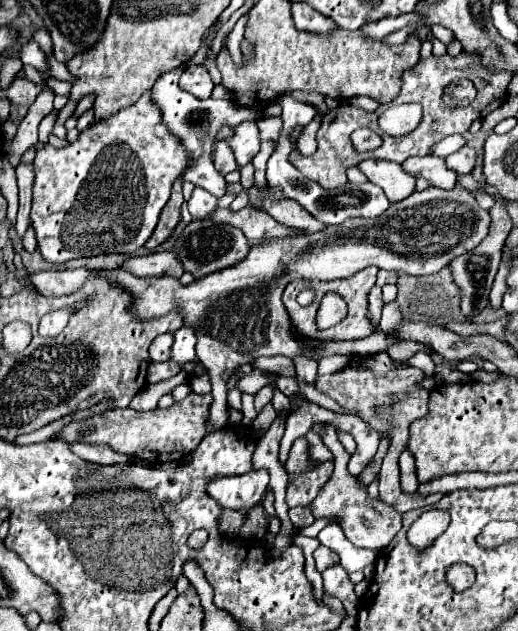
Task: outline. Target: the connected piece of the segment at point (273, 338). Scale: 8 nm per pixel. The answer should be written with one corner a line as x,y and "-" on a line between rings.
463,187
435,189
411,193
411,197
389,205
389,209
375,217
349,217
343,225
327,225
323,231
307,233
289,239
273,239
261,247
253,247
239,265
215,271
207,277
195,279
189,285
179,283
175,277
145,277
139,279
123,269
99,271
101,277
113,285
123,287
131,295
129,313
137,319
155,319
171,311
179,311
183,325
193,325
197,335
197,351
205,353
205,367
211,375
213,405
207,419
211,429
221,429
229,421
227,413
227,377
245,363
257,357
285,355
297,357
299,353
313,351
317,359
329,355
347,357
373,357
387,347
399,343
399,337
377,331
367,339
357,341
311,341
301,337
285,311
281,301
283,289
295,279
331,281
375,265
407,275
431,275
449,265
455,257
475,249
489,231
489,211
483,211
475,197

